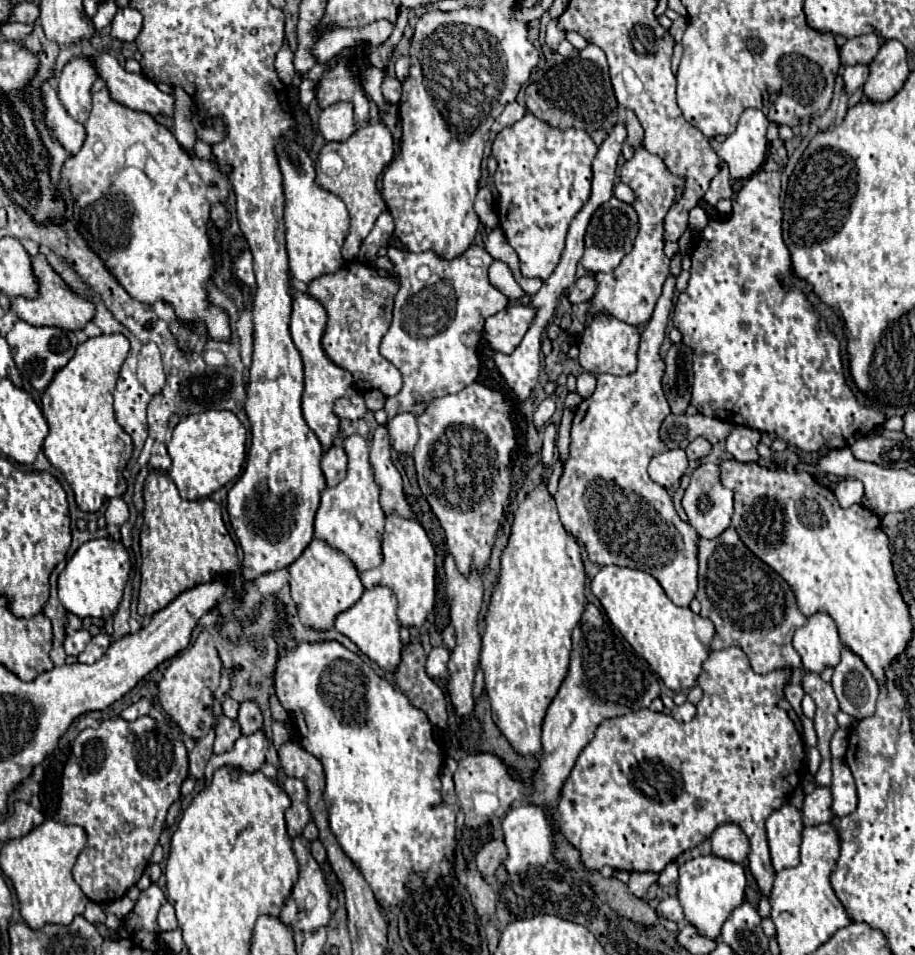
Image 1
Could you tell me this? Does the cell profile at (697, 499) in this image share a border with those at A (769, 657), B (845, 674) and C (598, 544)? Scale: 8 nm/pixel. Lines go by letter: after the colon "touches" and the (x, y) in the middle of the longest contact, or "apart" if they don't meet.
A: touches (715, 536)
B: apart
C: touches (694, 529)

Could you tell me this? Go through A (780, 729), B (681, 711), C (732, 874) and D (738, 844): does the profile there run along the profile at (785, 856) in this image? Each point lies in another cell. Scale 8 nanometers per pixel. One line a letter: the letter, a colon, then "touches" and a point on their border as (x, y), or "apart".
A: touches (767, 838)
B: apart
C: apart
D: apart

